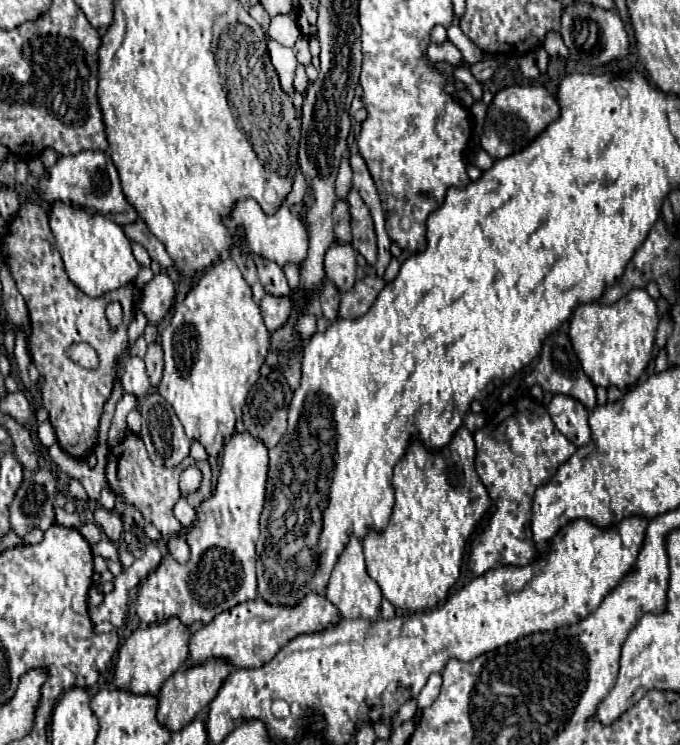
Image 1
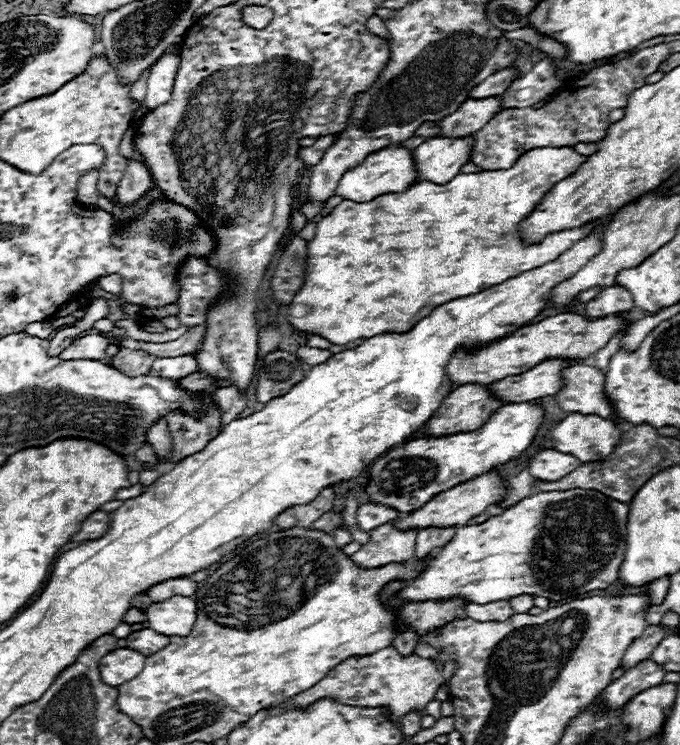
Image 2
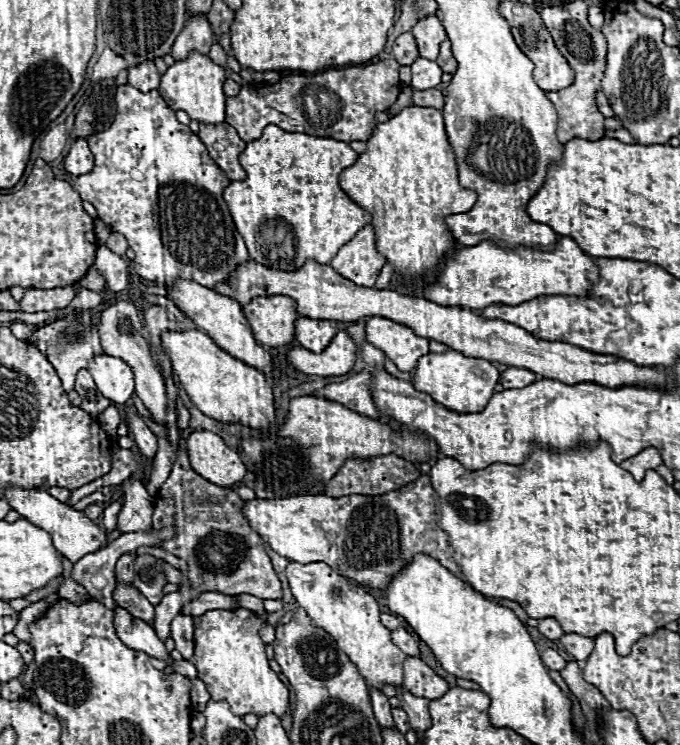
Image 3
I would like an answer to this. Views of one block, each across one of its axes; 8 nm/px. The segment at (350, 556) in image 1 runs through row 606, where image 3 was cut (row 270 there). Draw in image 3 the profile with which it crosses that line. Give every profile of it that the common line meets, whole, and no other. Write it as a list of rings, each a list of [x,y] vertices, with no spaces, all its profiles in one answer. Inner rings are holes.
[[[372,224],[364,226],[332,260],[332,268],[358,286],[374,286],[386,258],[376,250],[376,234]]]

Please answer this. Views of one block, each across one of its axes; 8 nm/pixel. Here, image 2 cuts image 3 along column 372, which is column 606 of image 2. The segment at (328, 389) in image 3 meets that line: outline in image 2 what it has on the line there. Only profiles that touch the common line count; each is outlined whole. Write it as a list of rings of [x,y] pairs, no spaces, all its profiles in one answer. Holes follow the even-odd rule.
[[[574,364],[562,372],[562,378],[564,386],[554,396],[560,410],[568,414],[596,414],[602,418],[612,416],[612,408],[604,398],[604,370]]]

